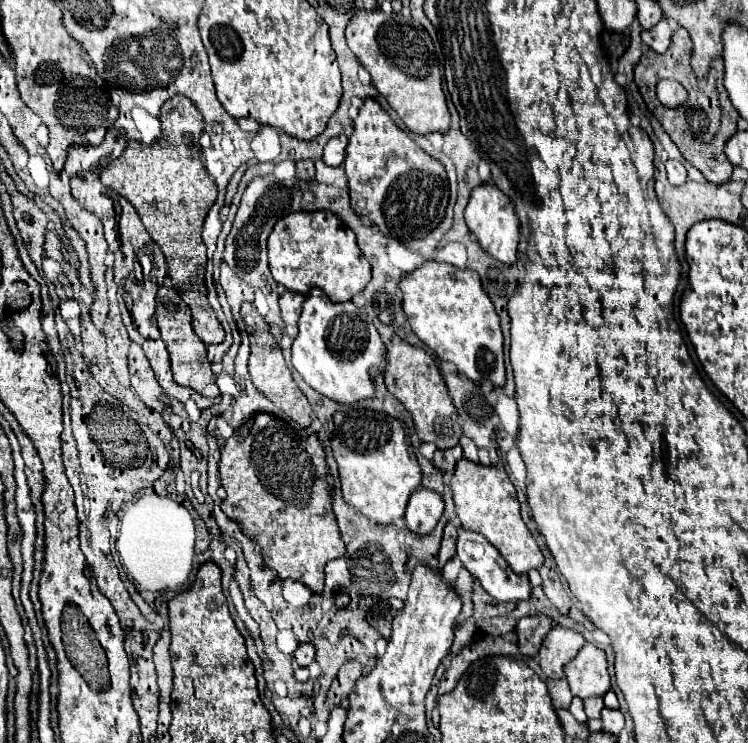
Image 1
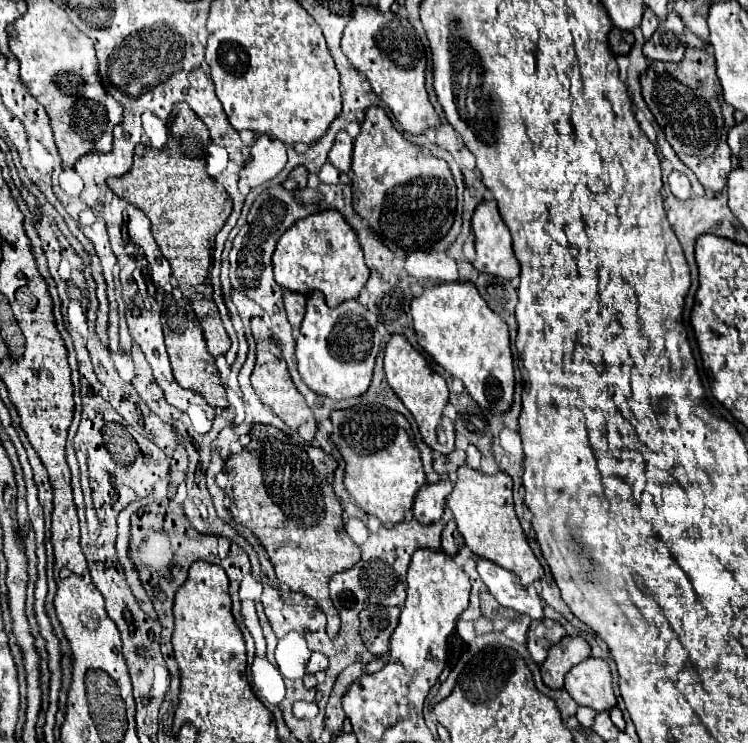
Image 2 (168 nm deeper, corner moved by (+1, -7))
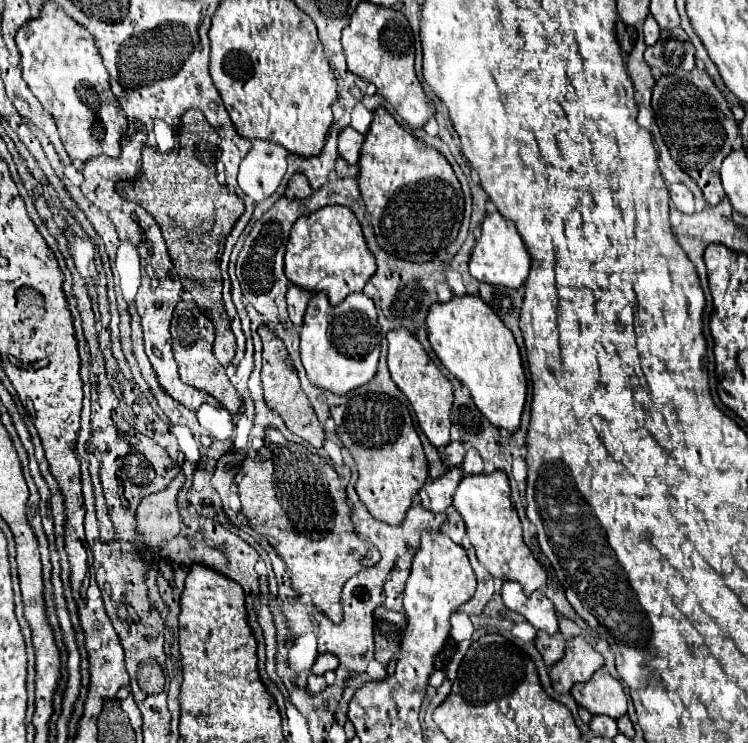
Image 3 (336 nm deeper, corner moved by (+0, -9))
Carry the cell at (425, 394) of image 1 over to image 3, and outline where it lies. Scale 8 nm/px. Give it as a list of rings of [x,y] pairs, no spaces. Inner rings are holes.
[[[407,328],[391,330],[387,334],[387,340],[389,340],[387,364],[389,364],[391,378],[397,384],[397,388],[409,398],[421,430],[425,432],[425,436],[429,438],[429,442],[435,448],[441,448],[441,446],[449,444],[449,428],[451,428],[449,410],[451,410],[451,404],[453,404],[453,386],[451,386],[451,382],[441,374],[441,370],[425,354],[423,346],[415,340],[415,336]]]

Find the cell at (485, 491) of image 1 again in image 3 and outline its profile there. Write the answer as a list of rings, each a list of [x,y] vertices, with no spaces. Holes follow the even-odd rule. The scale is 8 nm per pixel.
[[[495,470],[493,474],[465,476],[455,490],[453,506],[467,524],[467,536],[477,552],[481,566],[487,568],[491,576],[519,582],[525,594],[531,594],[533,590],[539,590],[545,586],[547,574],[539,566],[539,562],[533,558],[527,544],[523,542],[521,522],[511,502],[509,480],[505,472]]]

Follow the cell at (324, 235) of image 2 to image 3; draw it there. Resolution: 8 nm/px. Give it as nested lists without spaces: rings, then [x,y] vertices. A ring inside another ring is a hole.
[[[325,206],[309,216],[301,216],[291,230],[285,252],[285,276],[299,288],[309,292],[327,292],[335,306],[349,294],[361,292],[375,274],[375,258],[371,256],[361,226],[347,206]]]

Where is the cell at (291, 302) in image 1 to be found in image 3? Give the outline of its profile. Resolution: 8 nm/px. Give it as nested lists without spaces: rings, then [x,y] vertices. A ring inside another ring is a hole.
[[[289,286],[287,290],[287,306],[289,306],[289,318],[293,326],[299,330],[303,324],[303,316],[307,310],[307,302],[311,298],[309,290],[303,290],[299,286]]]

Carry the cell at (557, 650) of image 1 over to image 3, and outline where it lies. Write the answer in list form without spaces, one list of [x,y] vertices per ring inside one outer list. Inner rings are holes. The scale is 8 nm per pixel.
[[[575,636],[567,640],[565,656],[549,668],[549,678],[553,690],[565,694],[575,682],[589,680],[599,668],[603,668],[603,656],[595,652],[581,636]]]

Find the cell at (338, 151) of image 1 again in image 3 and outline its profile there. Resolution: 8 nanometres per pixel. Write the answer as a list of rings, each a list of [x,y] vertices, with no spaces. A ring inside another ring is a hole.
[[[351,126],[343,128],[341,134],[339,134],[339,156],[347,164],[357,166],[359,152],[361,152],[361,144],[363,144],[363,136],[357,130],[353,130]]]

